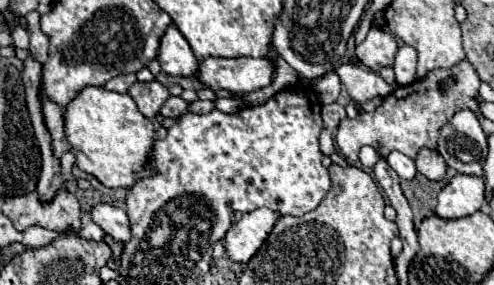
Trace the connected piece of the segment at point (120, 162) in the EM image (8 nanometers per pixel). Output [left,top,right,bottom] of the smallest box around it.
[64,87,156,189]

